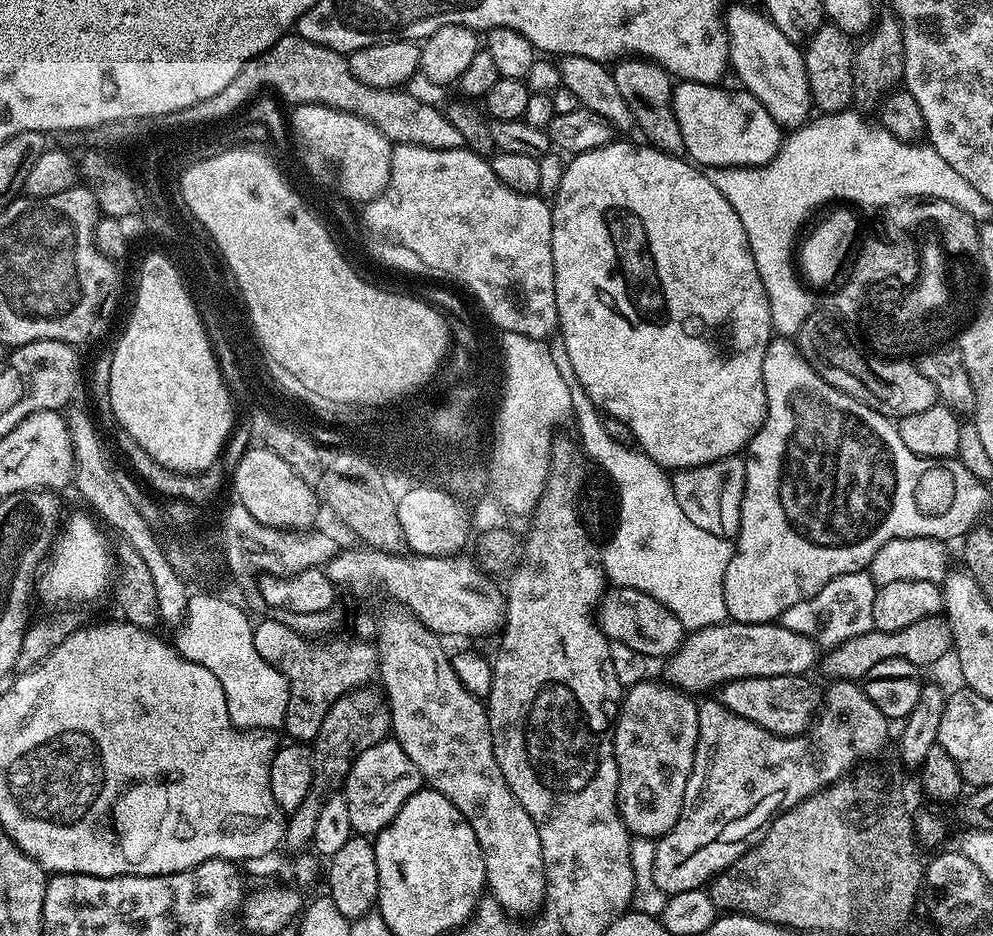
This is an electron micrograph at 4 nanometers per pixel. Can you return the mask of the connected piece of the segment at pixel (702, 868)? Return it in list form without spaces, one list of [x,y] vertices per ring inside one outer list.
[[[832,680],[829,685],[828,693],[825,696],[823,693],[822,707],[814,723],[799,736],[776,736],[767,732],[746,718],[738,718],[738,714],[726,710],[726,706],[716,698],[699,705],[698,743],[692,773],[686,782],[682,814],[672,829],[656,840],[654,882],[658,882],[668,897],[704,888],[717,872],[729,868],[743,852],[748,851],[749,841],[767,828],[785,805],[801,804],[808,796],[847,777],[859,760],[868,760],[883,750],[888,740],[890,721],[878,706],[874,706],[874,702],[870,702],[863,687],[851,680]]]

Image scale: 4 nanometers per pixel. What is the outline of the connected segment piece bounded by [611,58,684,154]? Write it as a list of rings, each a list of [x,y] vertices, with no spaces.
[[[624,58],[615,67],[611,69],[614,82],[622,93],[622,98],[626,98],[626,106],[630,106],[637,125],[641,129],[644,127],[644,132],[648,135],[647,143],[662,152],[683,153],[682,130],[678,126],[678,118],[674,118],[672,105],[674,80],[668,69],[647,58]]]

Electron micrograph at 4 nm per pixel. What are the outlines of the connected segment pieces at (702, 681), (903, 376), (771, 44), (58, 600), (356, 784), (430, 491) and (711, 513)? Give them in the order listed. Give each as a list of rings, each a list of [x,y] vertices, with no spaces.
[[[725,622],[685,635],[680,649],[671,657],[672,676],[675,687],[689,693],[704,692],[707,688],[717,689],[738,678],[770,678],[771,676],[804,676],[816,664],[818,645],[794,630],[786,630],[779,622],[771,624],[738,624]]]
[[[813,310],[810,318],[802,322],[802,330],[794,337],[804,361],[830,386],[878,410],[882,418],[919,414],[921,410],[930,410],[930,406],[938,403],[934,382],[930,382],[930,378],[926,378],[926,374],[922,374],[913,361],[911,364],[908,358],[881,358],[867,351],[864,353],[848,337],[847,330],[836,325],[836,320],[837,317],[827,311]]]
[[[744,4],[727,5],[722,19],[728,34],[728,59],[731,71],[741,80],[743,91],[748,92],[781,126],[799,126],[809,119],[814,105],[806,78],[803,51],[796,40],[786,38],[778,26],[763,11],[755,12]]]
[[[85,512],[74,513],[59,525],[46,563],[39,573],[38,596],[48,604],[92,604],[107,588],[109,591],[113,583],[114,552],[108,549],[105,529]]]
[[[389,738],[370,746],[370,750],[362,750],[354,766],[350,766],[350,774],[344,779],[342,789],[346,807],[350,809],[350,826],[353,833],[369,838],[375,837],[421,787],[418,766],[410,762],[406,750],[402,750],[396,739]]]
[[[416,484],[407,487],[403,495],[397,497],[396,509],[398,510],[398,520],[403,528],[403,536],[407,549],[420,556],[450,556],[460,552],[462,542],[466,540],[468,532],[468,516],[462,510],[460,502],[457,502],[450,494],[429,484]]]
[[[737,454],[715,460],[702,466],[682,468],[671,473],[674,498],[678,498],[678,506],[686,513],[686,518],[694,522],[709,534],[735,537],[740,531],[740,511],[742,510],[742,494],[746,482],[745,457]]]

